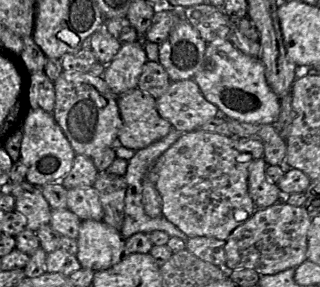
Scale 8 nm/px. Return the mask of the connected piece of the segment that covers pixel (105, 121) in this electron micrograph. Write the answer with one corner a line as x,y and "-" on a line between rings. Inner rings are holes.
62,71
54,81
55,105
52,112
53,118
69,140
76,155
84,155
92,158
97,152
106,148
119,145
117,143
118,132
121,126
117,96
115,96
102,77
91,73
71,73

